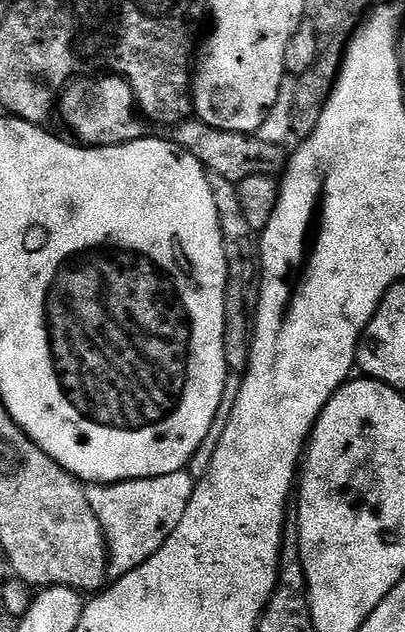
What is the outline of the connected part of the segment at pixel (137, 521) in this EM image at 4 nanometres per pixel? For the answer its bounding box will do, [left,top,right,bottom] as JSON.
[85,469,196,580]

